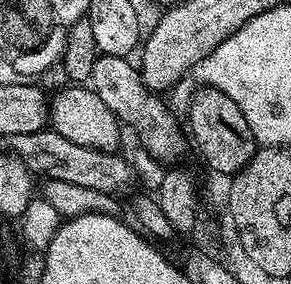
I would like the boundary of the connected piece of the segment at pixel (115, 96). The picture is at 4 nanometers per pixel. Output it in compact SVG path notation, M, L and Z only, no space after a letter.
M103 53L92 63L92 75L88 85L94 90L100 99L118 117L123 126L132 128L138 132L141 148L145 149L155 161L163 163L177 162L178 156L188 149L188 137L178 126L178 121L166 110L166 105L162 102L161 96L155 95L147 89L142 81L142 74L137 68L130 66L131 62L125 57L108 55Z

